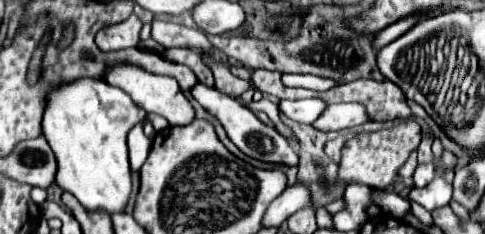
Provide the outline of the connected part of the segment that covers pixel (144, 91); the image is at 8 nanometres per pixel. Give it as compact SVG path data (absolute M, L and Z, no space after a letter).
M117 64L117 66L111 66L107 70L105 80L111 86L119 86L121 90L125 90L133 98L133 102L137 106L141 106L145 112L155 112L155 114L165 116L171 126L187 126L189 122L195 120L195 108L183 96L183 92L179 90L175 78L171 78L171 76L149 74L149 72L145 72L145 70L141 70L139 66L133 66L133 64Z

